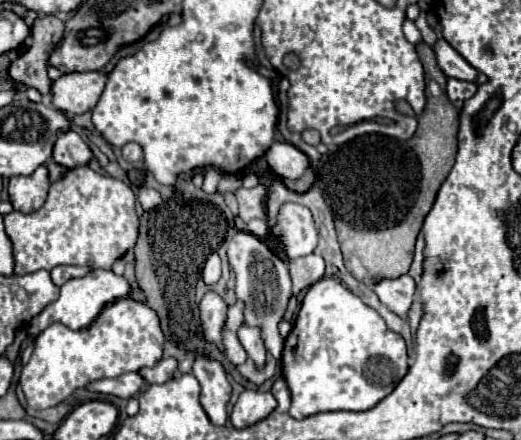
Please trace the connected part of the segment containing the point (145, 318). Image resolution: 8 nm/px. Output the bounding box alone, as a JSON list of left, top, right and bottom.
[19,298,165,410]

